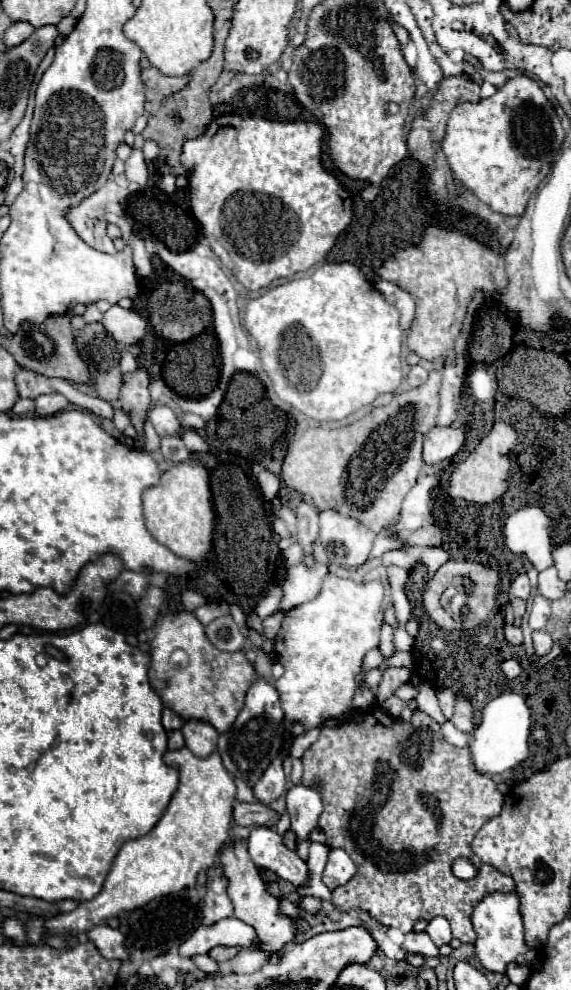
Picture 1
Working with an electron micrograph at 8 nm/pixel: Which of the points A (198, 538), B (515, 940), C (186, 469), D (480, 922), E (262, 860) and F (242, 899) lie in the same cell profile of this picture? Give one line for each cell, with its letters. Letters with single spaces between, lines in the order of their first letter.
A C
B D
E
F

